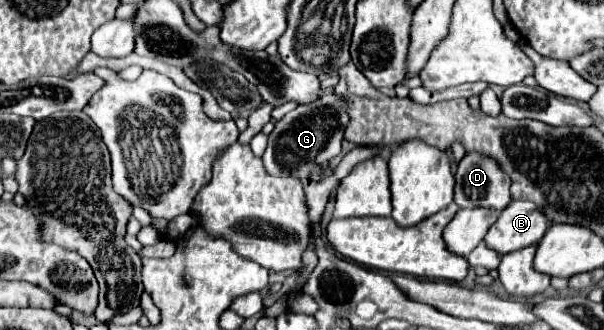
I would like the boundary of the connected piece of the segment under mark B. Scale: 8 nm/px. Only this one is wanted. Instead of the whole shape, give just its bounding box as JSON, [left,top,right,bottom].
[485,200,549,254]

